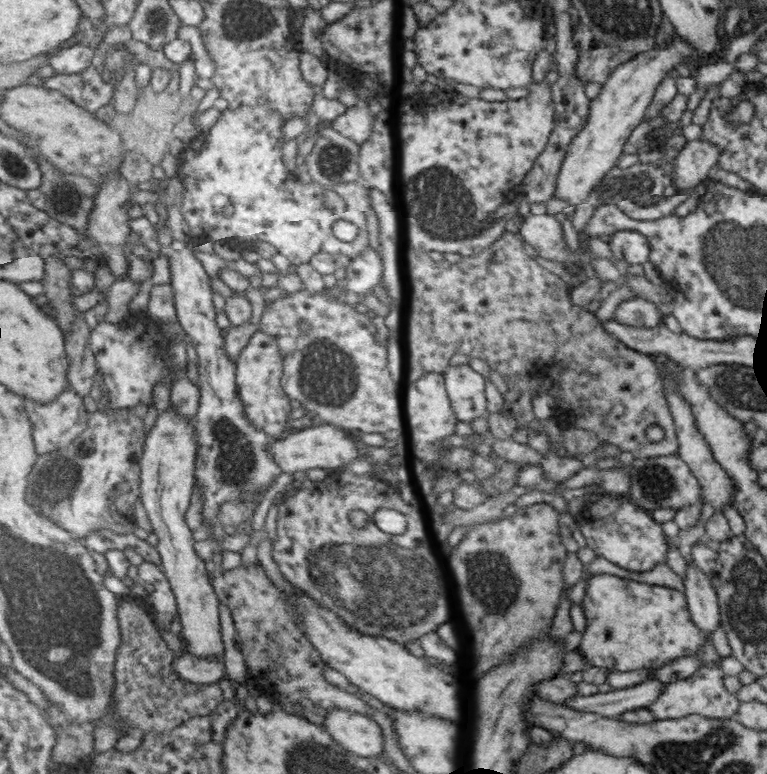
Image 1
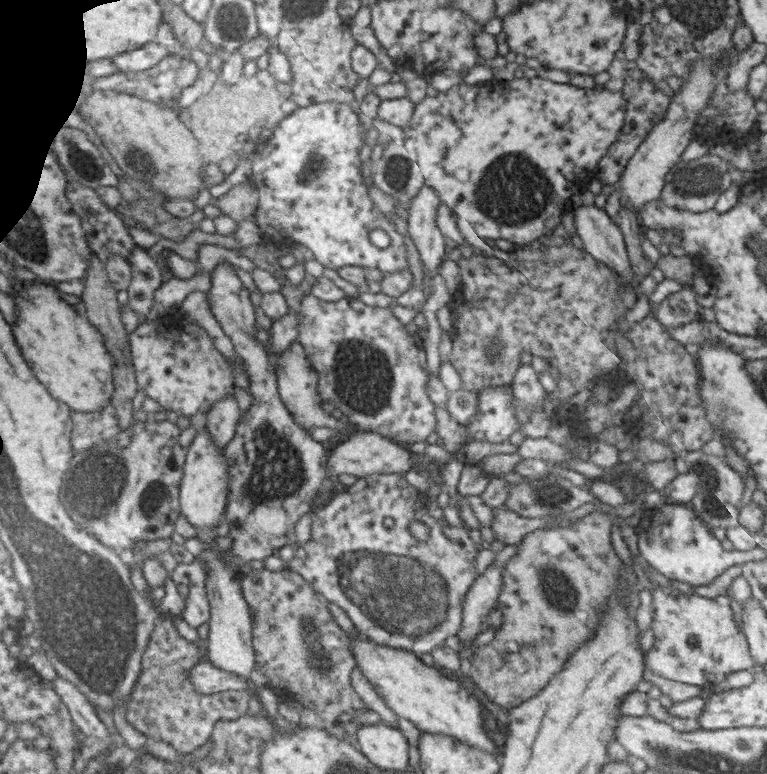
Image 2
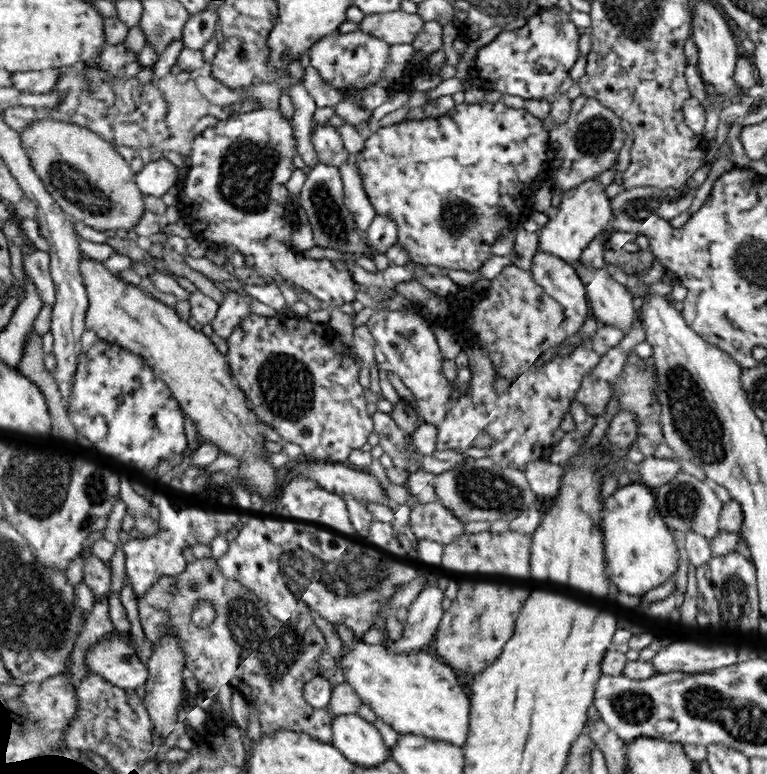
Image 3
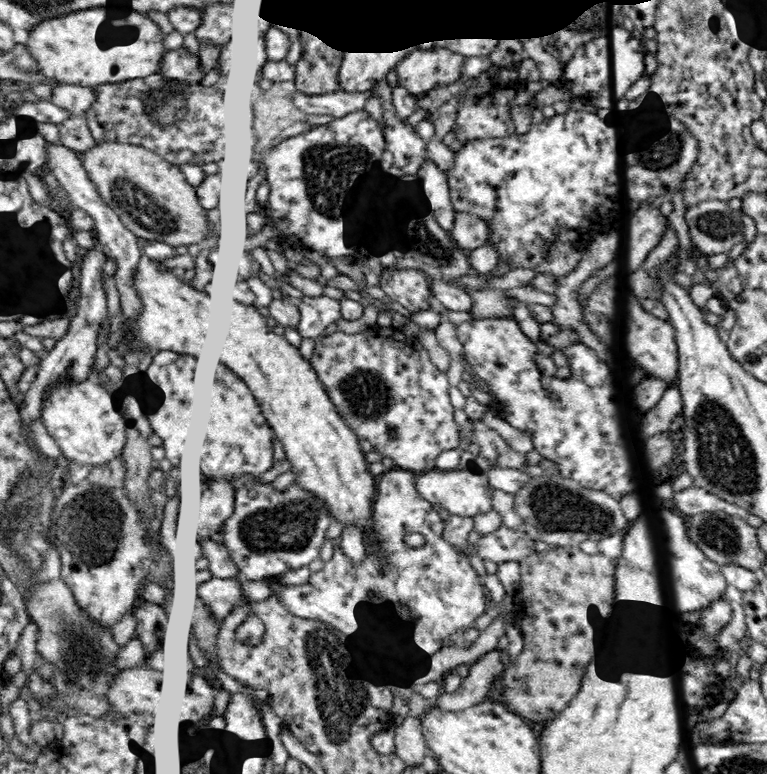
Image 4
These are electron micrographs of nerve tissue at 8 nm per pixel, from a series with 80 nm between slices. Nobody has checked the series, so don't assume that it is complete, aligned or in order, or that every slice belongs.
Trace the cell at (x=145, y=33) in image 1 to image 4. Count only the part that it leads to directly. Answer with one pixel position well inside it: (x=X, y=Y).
(x=221, y=22)

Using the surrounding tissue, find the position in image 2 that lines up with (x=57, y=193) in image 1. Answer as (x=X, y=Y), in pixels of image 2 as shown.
(x=124, y=193)

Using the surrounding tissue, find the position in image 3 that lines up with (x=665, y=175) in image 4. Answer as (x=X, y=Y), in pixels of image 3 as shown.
(x=604, y=161)

